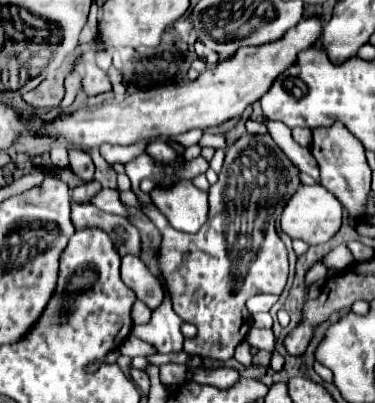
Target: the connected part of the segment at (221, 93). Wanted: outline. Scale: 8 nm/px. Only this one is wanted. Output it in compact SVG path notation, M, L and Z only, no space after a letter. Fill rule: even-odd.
M319 17L301 19L299 25L289 29L281 39L265 45L241 47L233 57L219 61L213 69L205 69L193 81L177 81L149 91L137 91L121 101L109 99L97 107L77 109L71 115L65 113L49 127L35 123L31 129L53 137L63 137L75 147L99 147L101 143L131 145L135 141L159 135L179 135L191 129L217 127L233 117L239 117L245 107L259 101L273 81L295 63L297 53L313 47L321 39L321 33L323 21Z

